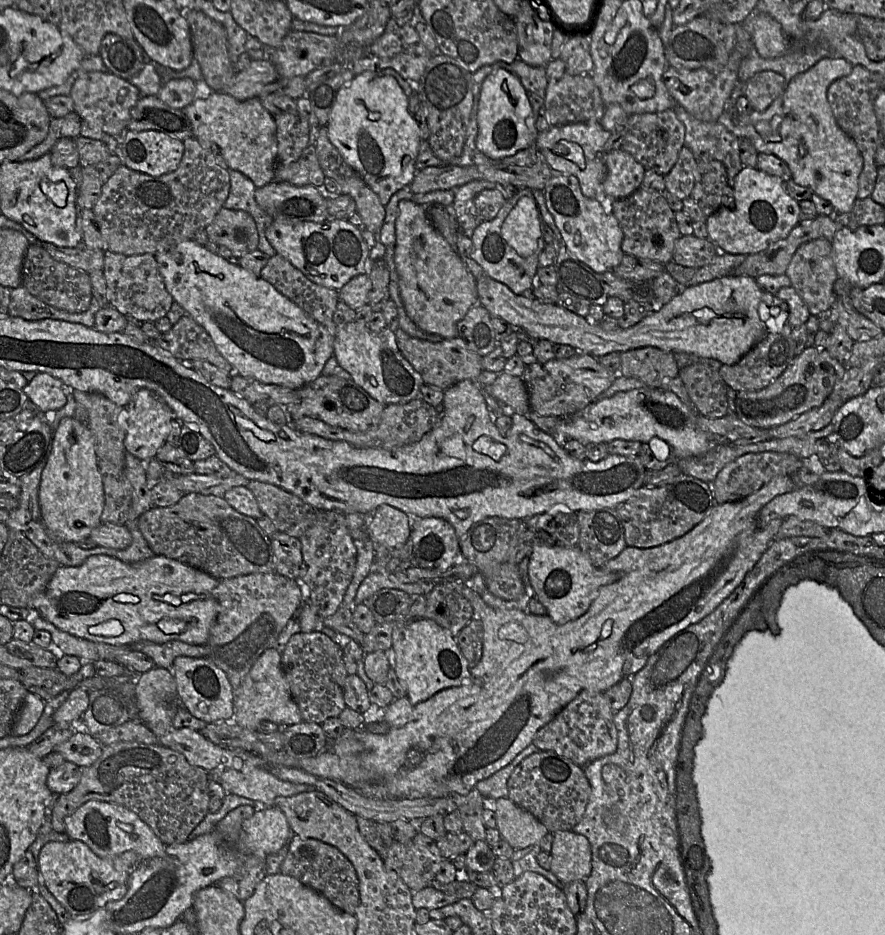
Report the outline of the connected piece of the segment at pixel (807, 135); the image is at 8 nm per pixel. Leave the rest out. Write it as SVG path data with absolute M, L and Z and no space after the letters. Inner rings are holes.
M823 58L819 62L817 62L811 69L802 74L799 74L798 76L794 77L791 81L789 81L786 84L784 92L766 110L764 111L752 110L747 116L739 116L738 118L735 118L734 112L730 114L729 111L725 111L717 122L723 124L739 139L749 140L759 153L772 154L783 160L790 170L791 173L790 180L794 181L798 185L808 187L809 189L812 190L814 194L817 194L820 197L829 201L832 204L835 213L850 212L857 199L858 182L863 167L863 159L854 141L837 124L827 99L827 91L829 86L835 80L848 76L851 73L852 69L853 65L844 58Z

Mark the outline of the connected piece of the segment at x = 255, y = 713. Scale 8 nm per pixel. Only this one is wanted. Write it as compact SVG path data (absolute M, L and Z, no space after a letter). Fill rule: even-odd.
M269 648L261 654L233 694L235 715L231 722L242 728L257 731L262 721L271 721L280 726L290 726L303 721L282 668L282 655L275 648Z

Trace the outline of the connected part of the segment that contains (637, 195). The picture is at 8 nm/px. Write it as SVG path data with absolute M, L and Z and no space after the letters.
M641 186L625 198L610 200L608 205L623 232L621 249L624 254L662 264L672 261L675 244L681 233L675 212L662 196L662 192Z

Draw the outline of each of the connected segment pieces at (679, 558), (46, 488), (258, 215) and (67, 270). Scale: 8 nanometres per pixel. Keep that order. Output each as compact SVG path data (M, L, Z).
M778 475L773 477L767 484L761 487L755 493L736 501L727 501L723 504L717 504L709 514L695 527L685 535L676 538L663 545L652 548L636 548L626 546L624 550L615 558L607 561L602 567L605 571L621 573L621 578L612 584L600 588L595 600L589 609L581 617L567 622L563 625L554 623L547 615L535 616L520 610L506 610L489 606L481 596L473 591L465 582L459 578L442 578L438 584L451 587L460 595L465 597L471 603L474 611L474 617L477 617L483 626L483 649L480 662L470 670L471 679L462 686L442 690L429 699L413 705L408 697L395 699L385 710L384 721L389 724L389 731L384 734L378 734L367 730L366 728L356 730L353 737L348 740L330 740L334 741L332 745L314 757L295 759L285 753L285 751L276 751L265 756L265 763L271 766L297 767L314 776L331 779L341 782L347 786L364 782L383 783L392 798L415 799L423 797L447 797L448 795L468 795L475 789L478 782L484 780L500 769L507 766L522 750L532 744L532 740L537 731L549 723L558 712L560 712L569 702L571 702L581 691L592 690L604 693L610 687L624 678L631 678L640 669L642 669L649 658L657 652L670 638L688 626L701 621L704 617L713 612L722 601L724 601L735 588L743 581L746 574L754 567L770 545L777 539L791 536L799 536L802 531L807 530L805 524L800 523L794 516L786 518L775 518L767 524L761 524L758 521L760 510L775 497L790 492L796 488L796 482L792 476Z
M75 417L62 418L53 431L38 498L43 523L56 541L79 543L102 523L105 496L96 443L89 427Z
M229 170L229 173L230 192L224 203L224 207L249 213L256 223L259 234L258 250L269 257L278 254L266 235L266 230L274 219L258 205L255 199L257 187L239 171Z
M30 244L25 252L22 285L46 304L71 313L87 311L93 299L89 274L54 259L45 248L38 244Z

